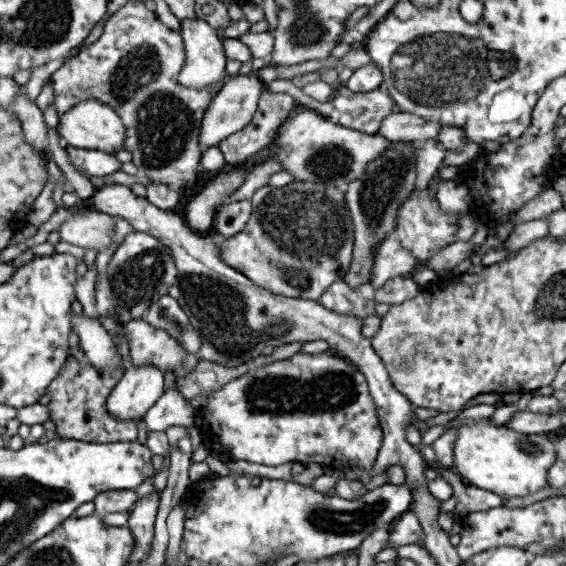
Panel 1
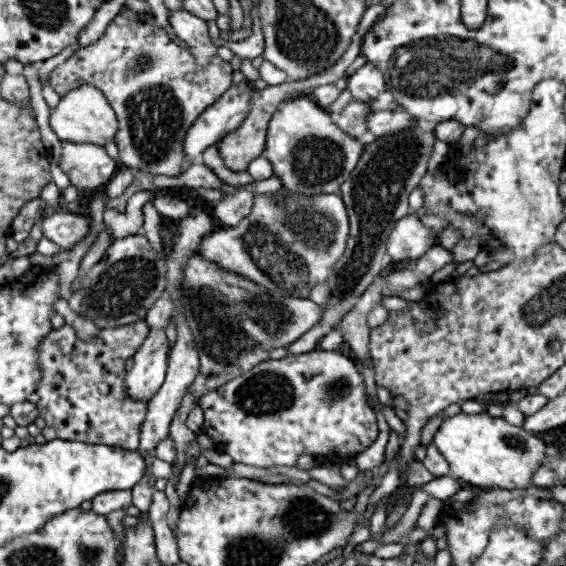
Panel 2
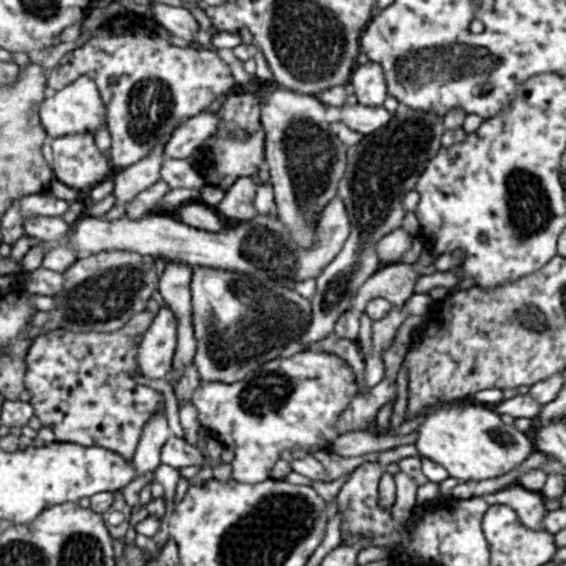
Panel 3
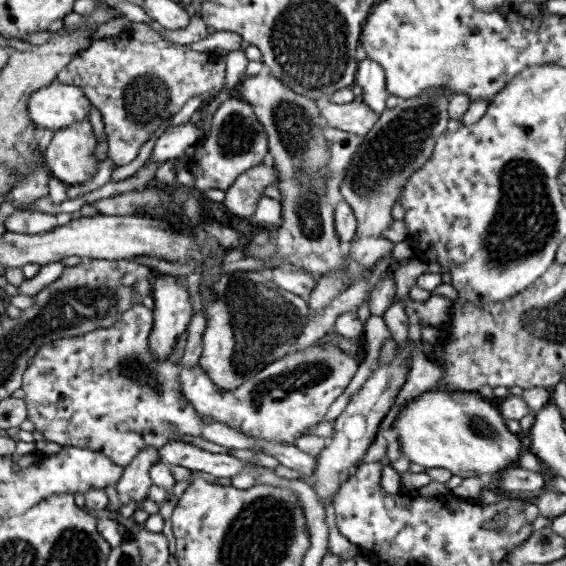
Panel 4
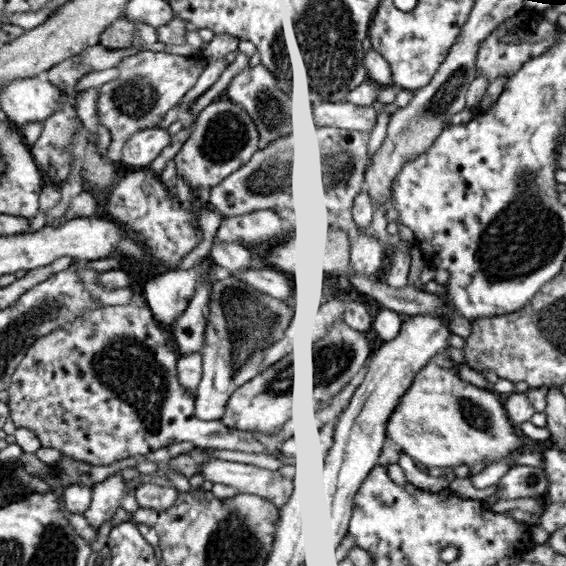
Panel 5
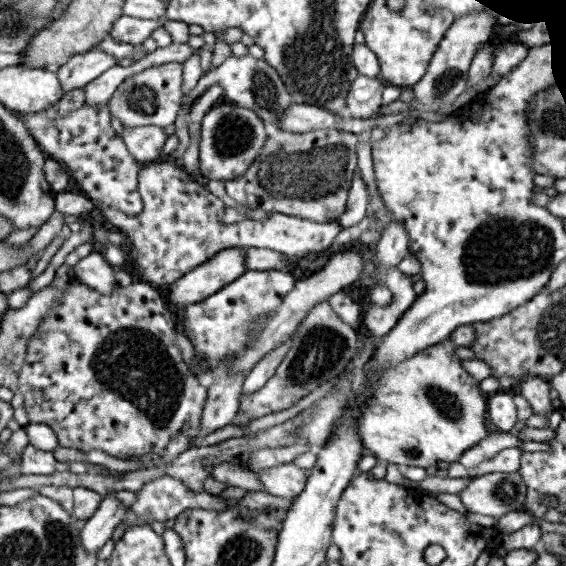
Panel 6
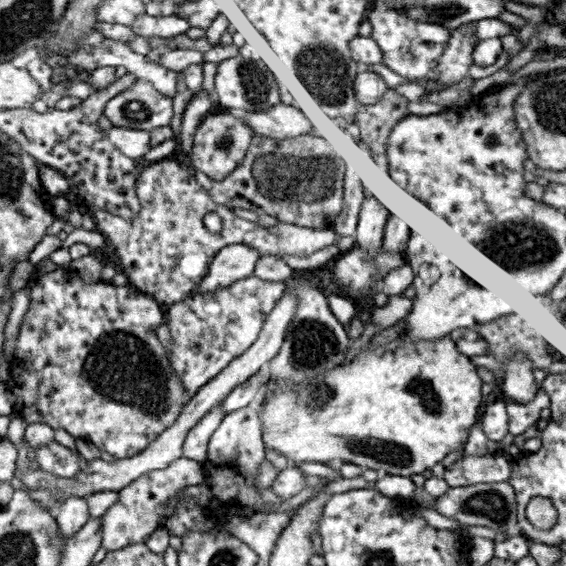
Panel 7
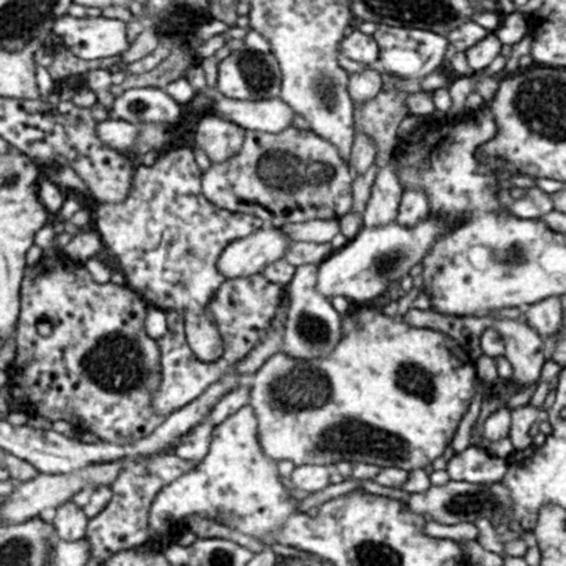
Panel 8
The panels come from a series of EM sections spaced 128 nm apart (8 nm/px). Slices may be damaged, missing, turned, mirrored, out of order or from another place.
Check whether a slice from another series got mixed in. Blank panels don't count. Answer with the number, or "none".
none

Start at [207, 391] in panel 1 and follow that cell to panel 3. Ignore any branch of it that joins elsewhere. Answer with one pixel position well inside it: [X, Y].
[387, 164]

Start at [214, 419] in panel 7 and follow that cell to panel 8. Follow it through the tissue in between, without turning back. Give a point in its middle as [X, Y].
[195, 446]

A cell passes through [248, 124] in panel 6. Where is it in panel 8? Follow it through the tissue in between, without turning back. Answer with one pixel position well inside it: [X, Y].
[221, 140]

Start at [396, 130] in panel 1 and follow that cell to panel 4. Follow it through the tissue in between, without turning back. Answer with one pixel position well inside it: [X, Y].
[357, 119]

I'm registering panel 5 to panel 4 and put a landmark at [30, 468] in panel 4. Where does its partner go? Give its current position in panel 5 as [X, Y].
[18, 470]

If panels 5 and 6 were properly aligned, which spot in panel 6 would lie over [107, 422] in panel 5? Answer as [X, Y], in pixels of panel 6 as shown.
[118, 421]

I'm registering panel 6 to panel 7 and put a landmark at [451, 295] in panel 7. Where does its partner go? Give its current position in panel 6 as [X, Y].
[458, 289]

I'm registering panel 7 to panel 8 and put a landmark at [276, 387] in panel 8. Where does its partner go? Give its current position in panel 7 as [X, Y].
[272, 391]

